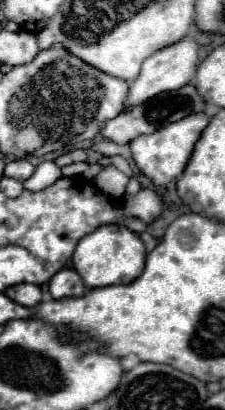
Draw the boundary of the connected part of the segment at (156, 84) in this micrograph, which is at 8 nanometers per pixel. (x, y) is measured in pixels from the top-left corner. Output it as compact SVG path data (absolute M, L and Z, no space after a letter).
M184 37L164 49L158 49L154 55L150 55L144 65L142 65L142 71L138 75L138 79L132 81L130 85L130 93L128 93L128 101L126 101L126 107L128 105L140 105L140 101L148 101L152 97L156 97L158 93L164 93L164 91L176 91L184 85L188 85L194 75L196 75L196 65L198 65L198 49L200 45L190 39L190 37Z

